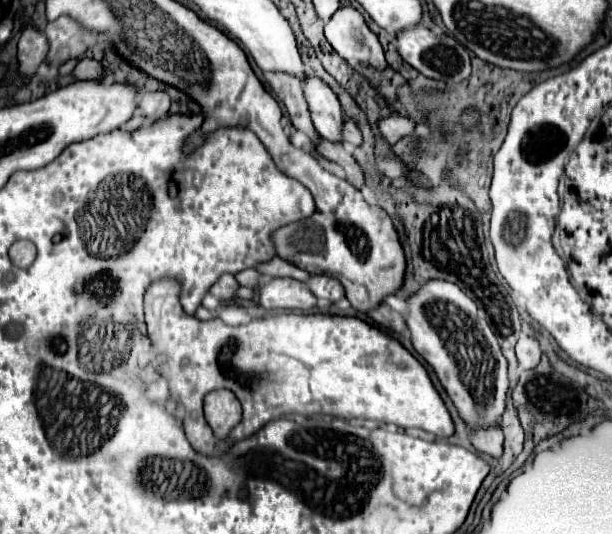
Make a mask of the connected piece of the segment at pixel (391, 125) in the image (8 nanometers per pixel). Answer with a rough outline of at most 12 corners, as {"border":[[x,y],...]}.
{"border":[[387,117],[379,123],[383,137],[395,145],[415,129],[407,117]]}

